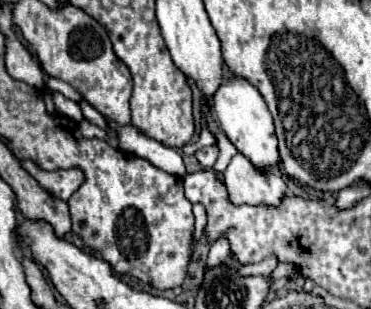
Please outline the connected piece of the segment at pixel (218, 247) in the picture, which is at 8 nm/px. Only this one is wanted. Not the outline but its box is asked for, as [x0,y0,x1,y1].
[207,234,229,266]

